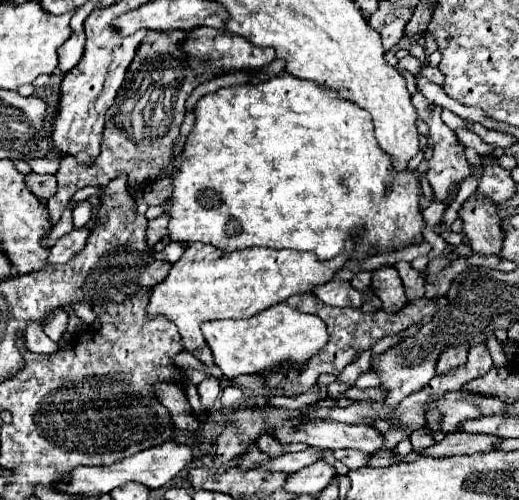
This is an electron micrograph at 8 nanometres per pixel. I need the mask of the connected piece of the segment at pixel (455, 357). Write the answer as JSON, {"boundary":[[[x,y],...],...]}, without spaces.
{"boundary":[[[449,347],[447,351],[443,351],[443,355],[437,361],[437,373],[445,373],[463,365],[467,361],[467,351],[469,347]]]}

